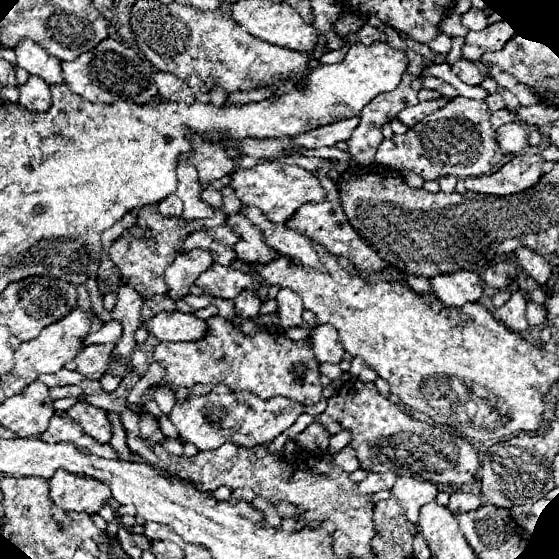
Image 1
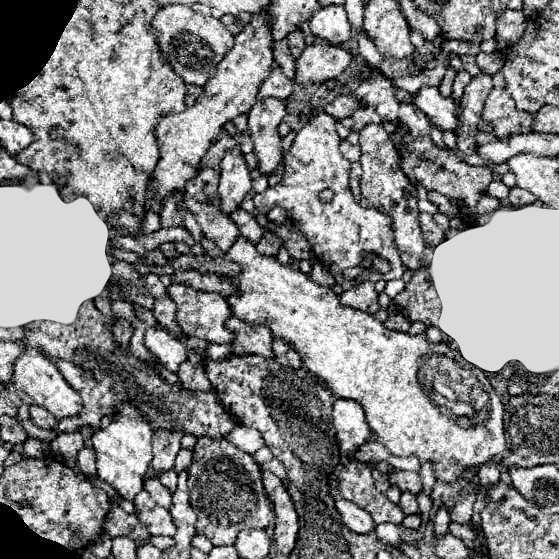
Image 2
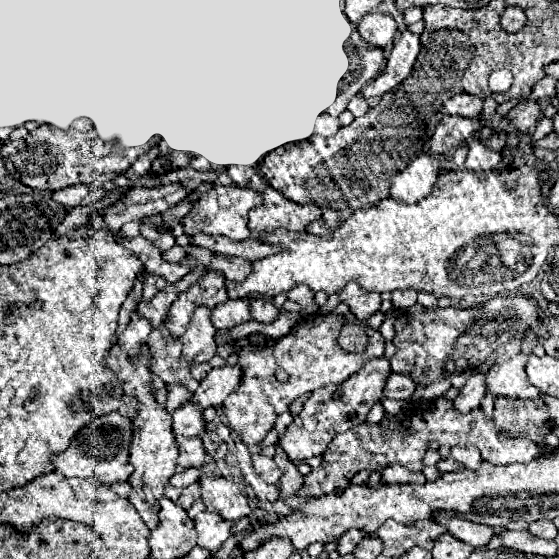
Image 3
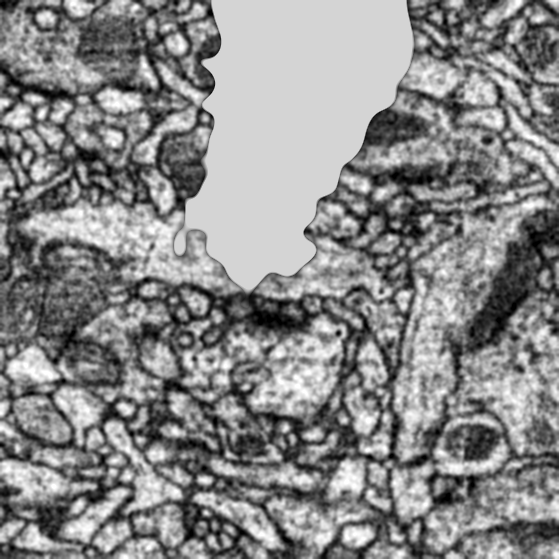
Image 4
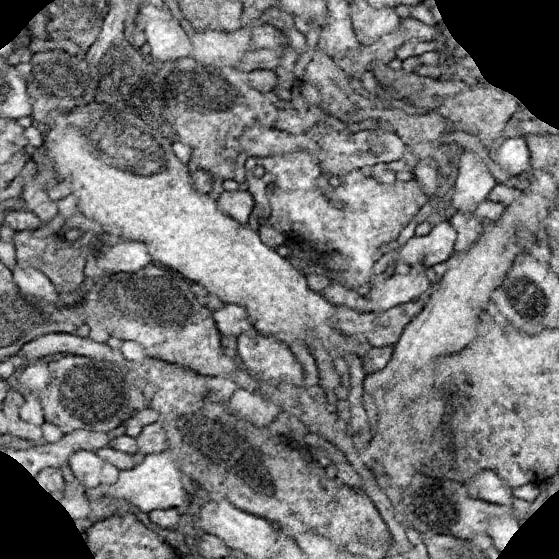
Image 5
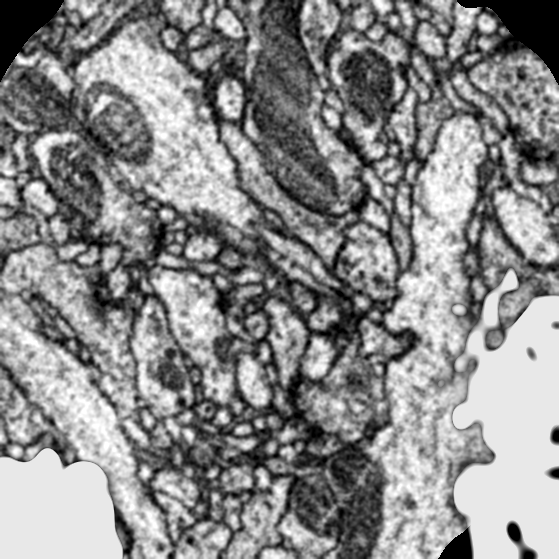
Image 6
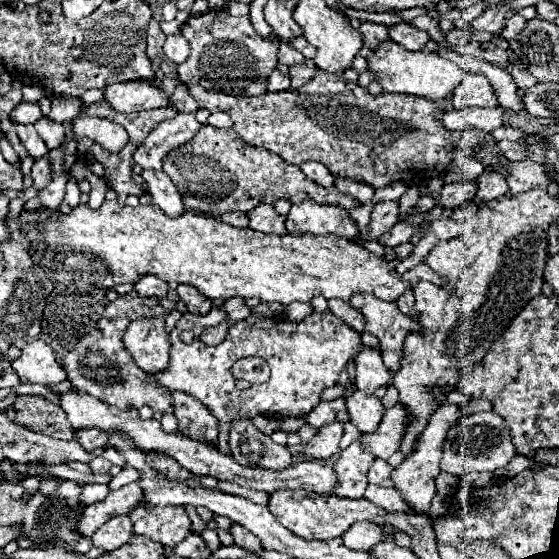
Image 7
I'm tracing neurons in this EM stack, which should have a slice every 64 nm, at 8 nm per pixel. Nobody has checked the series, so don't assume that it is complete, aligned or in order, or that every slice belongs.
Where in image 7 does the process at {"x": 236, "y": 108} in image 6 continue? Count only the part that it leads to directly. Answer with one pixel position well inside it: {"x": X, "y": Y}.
{"x": 160, "y": 187}

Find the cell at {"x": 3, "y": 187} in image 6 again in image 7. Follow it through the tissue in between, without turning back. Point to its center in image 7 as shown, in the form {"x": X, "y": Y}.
{"x": 37, "y": 366}

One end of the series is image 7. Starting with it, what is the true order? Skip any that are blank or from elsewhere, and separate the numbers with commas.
7, 4, 5, 2, 3, 1, 6

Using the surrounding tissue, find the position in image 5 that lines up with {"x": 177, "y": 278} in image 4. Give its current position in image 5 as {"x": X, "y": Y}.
{"x": 207, "y": 208}

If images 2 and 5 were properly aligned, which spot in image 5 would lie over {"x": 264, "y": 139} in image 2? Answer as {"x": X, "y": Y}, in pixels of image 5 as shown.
{"x": 418, "y": 251}

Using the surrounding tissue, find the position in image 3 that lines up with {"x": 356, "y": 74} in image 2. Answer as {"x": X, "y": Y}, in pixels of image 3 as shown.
{"x": 254, "y": 498}

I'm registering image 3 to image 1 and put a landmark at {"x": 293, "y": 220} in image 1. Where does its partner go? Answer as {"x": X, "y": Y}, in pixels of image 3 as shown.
{"x": 251, "y": 229}

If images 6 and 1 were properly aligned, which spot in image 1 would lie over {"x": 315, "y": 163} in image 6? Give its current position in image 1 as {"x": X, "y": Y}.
{"x": 392, "y": 210}

